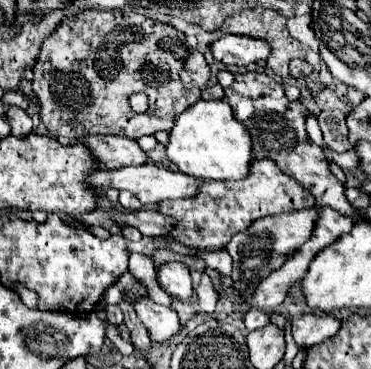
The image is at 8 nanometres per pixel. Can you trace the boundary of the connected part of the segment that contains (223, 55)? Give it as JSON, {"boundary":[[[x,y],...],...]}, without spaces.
{"boundary":[[[226,34],[212,44],[212,54],[226,66],[248,66],[266,60],[272,46],[264,38],[250,38],[244,34]]]}

